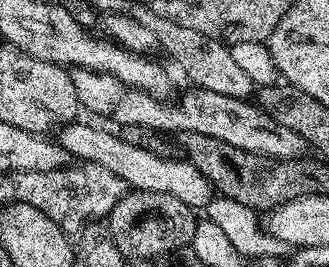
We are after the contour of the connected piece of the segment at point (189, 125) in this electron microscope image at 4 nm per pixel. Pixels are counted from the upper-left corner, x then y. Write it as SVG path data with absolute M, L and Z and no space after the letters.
M73 68L73 81L75 94L79 98L84 111L94 112L97 116L113 116L117 124L130 124L133 128L154 128L157 132L194 132L195 134L208 134L210 138L219 138L219 142L227 142L230 146L239 146L239 150L251 150L251 154L263 154L276 160L296 160L304 157L307 145L304 138L294 131L275 122L271 115L264 112L256 103L249 100L236 100L227 98L227 94L215 94L211 90L203 90L196 86L190 87L189 93L178 104L169 105L164 99L157 99L142 89L133 88L119 78L108 76L107 73L93 72L90 69Z

